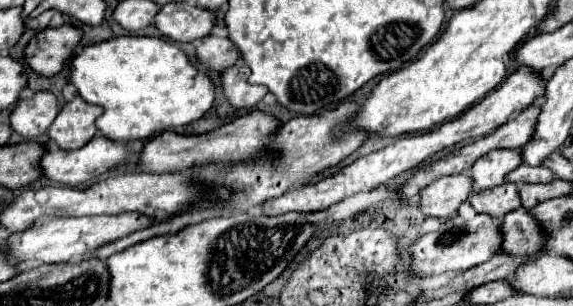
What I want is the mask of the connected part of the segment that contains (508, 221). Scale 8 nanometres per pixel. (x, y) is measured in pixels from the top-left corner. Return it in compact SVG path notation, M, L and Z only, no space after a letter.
M515 209L505 215L501 223L503 233L503 249L511 255L533 255L543 249L547 243L547 235L543 225L527 211L527 209Z

